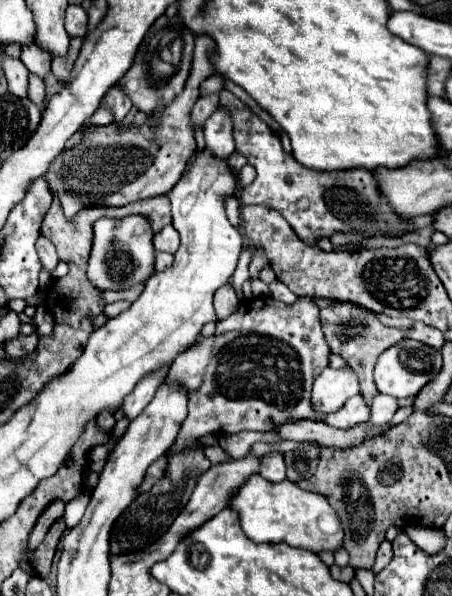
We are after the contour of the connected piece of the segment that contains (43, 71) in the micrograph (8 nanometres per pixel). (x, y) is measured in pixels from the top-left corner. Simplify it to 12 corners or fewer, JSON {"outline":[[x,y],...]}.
{"outline":[[36,44],[22,46],[24,66],[44,78],[52,54]]}

